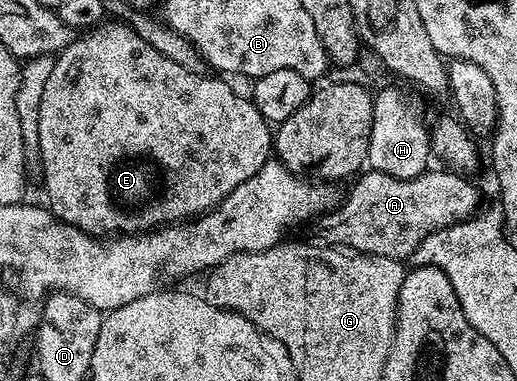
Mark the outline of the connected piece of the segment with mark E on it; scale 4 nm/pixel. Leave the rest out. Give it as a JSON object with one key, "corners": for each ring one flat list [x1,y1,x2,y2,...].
{"corners":[[108,22,100,23,98,26,92,27,90,30,84,31,82,34,76,35,71,43,54,57,55,65,47,72,47,77,43,80,43,93,39,96,39,113,35,116,35,136,39,139,39,164,43,167,43,188,47,191,46,203,49,209,57,219,63,223,69,223,88,233,93,237,106,237,108,234,136,234,148,233,154,229,160,229,166,225,176,225,180,222,194,221,202,216,203,213,210,212,218,207,231,191,237,189,237,186,244,183,247,179,257,174,259,170,269,161,269,157,273,152,273,128,267,123,262,114,257,110,257,106,251,103,246,95,238,96,229,85,226,84,226,79,220,78,218,75,200,74,197,72,187,72,183,66,179,66,176,62,171,62,169,58,163,57,149,43,143,42,138,34,130,28,126,22,120,24,107,24]]}

